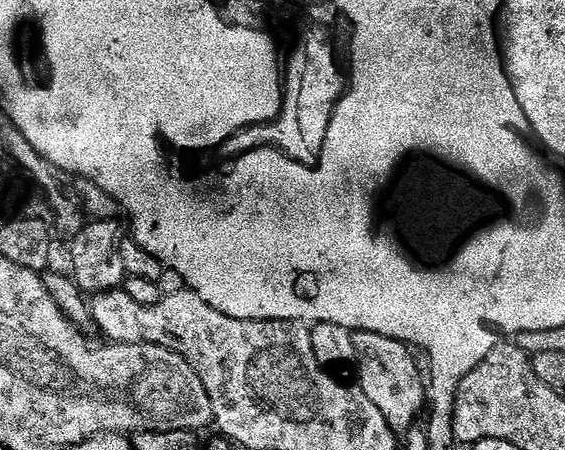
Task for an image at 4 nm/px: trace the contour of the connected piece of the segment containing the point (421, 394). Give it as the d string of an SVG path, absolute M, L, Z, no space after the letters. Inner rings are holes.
M355 332L353 339L358 352L356 370L358 369L358 377L362 380L359 382L364 395L368 395L372 403L376 403L390 429L405 431L415 428L417 421L414 420L421 415L422 408L426 405L428 385L424 380L423 370L421 373L414 362L415 354L411 346L379 333Z

